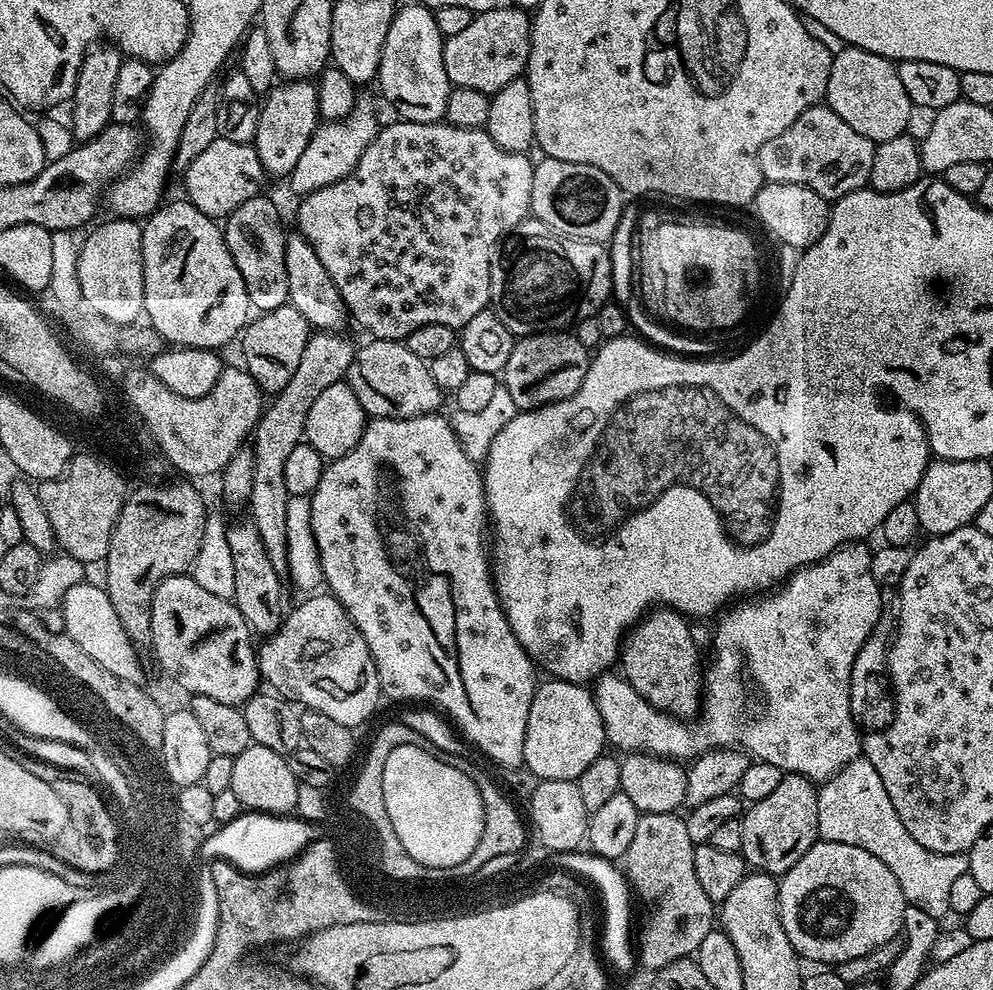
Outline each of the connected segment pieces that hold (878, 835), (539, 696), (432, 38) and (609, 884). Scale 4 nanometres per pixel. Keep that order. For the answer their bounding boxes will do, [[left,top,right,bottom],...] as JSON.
[[818,758,969,918],[523,678,605,780],[376,2,450,124],[554,850,638,972]]

